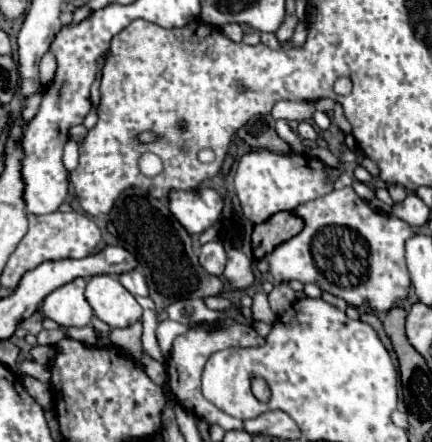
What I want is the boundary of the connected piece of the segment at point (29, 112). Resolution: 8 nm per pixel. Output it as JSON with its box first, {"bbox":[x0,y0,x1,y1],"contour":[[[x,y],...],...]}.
{"bbox":[24,91,42,123],"contour":[[[42,91],[36,93],[34,97],[30,97],[30,99],[26,101],[26,107],[24,107],[24,121],[26,121],[26,123],[36,115],[38,105],[40,105],[40,99],[42,99]]]}

